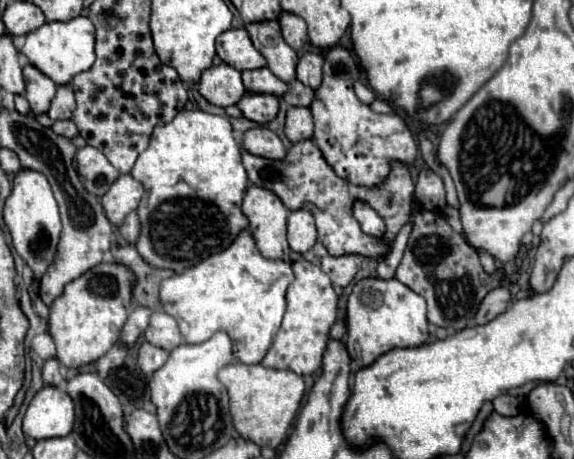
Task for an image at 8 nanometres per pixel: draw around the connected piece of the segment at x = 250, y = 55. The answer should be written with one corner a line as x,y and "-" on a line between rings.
229,29
217,37
217,55
237,71
265,67
265,57
253,47
245,29

